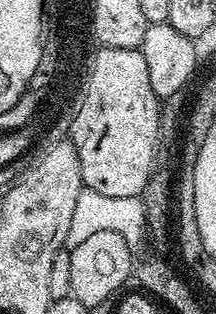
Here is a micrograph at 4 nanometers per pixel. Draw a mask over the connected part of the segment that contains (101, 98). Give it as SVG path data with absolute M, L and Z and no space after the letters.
M101 47L94 58L94 68L89 73L89 82L85 85L85 94L79 97L76 117L71 120L71 140L78 154L78 166L82 170L84 188L94 190L98 194L106 194L106 198L130 198L140 196L145 191L150 178L155 148L161 143L160 138L160 104L161 97L154 94L154 86L150 86L150 73L146 70L146 58L139 48L105 48Z

